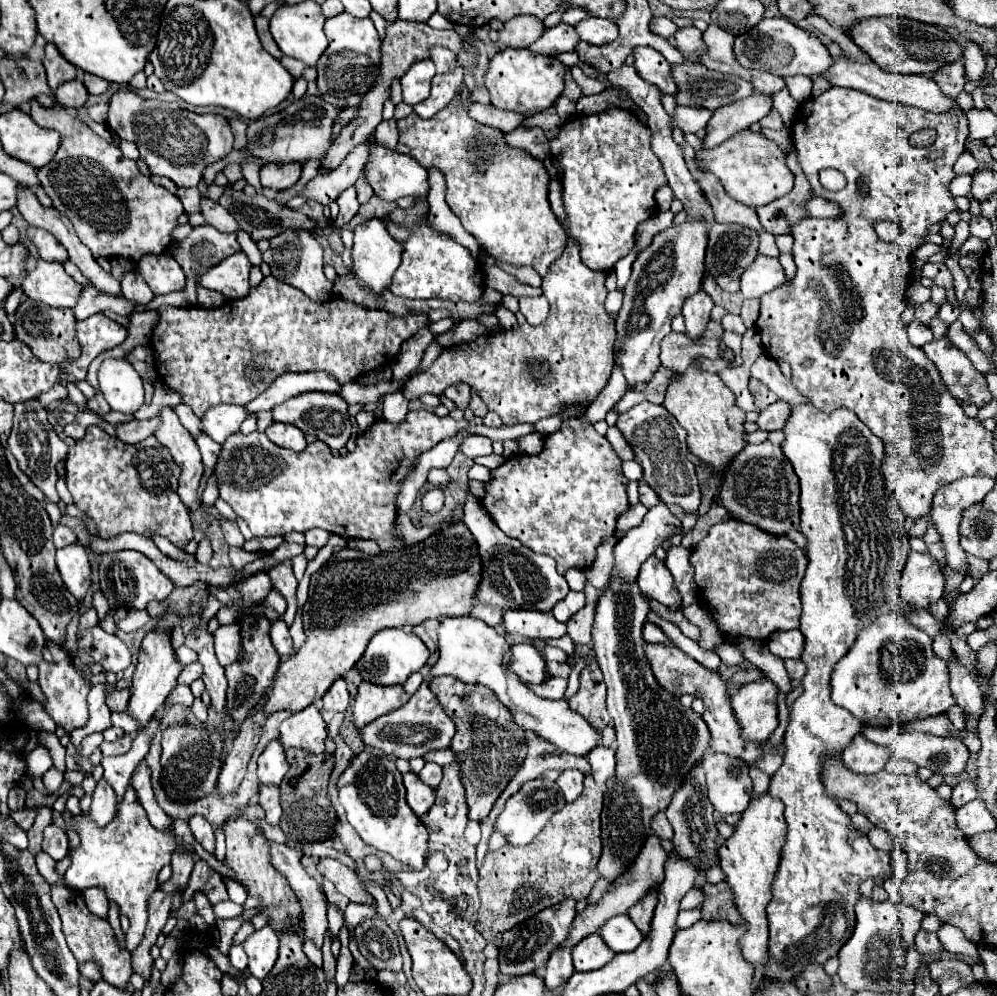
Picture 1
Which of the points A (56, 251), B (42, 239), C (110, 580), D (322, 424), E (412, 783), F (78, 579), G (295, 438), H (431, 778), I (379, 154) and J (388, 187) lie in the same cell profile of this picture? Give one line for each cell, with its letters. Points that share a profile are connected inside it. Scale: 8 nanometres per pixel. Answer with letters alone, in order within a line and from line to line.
A B
C
D
E
F
G
H
I J

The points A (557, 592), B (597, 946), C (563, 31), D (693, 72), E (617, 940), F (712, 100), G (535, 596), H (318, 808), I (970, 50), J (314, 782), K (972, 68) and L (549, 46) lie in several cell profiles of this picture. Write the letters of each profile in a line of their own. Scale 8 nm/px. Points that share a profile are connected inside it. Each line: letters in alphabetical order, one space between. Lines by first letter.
A G
B
C L
D F
E
H J
I K

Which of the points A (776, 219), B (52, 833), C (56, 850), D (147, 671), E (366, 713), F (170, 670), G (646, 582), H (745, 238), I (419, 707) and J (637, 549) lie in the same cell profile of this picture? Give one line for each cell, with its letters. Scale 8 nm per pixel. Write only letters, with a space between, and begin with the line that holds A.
A
B C
D F
E
G
H
I
J

